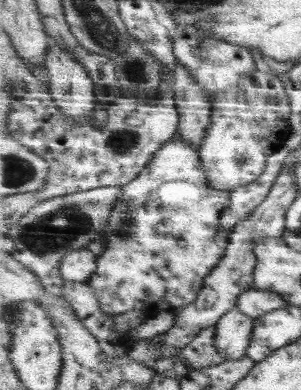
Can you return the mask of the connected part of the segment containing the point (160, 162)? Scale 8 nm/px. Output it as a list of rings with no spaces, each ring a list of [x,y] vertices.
[[[182,137],[168,142],[152,163],[124,188],[123,198],[103,233],[107,252],[99,258],[96,276],[88,280],[101,297],[102,311],[119,315],[131,310],[145,310],[147,318],[151,318],[193,304],[199,298],[206,278],[214,274],[229,251],[232,234],[229,229],[223,229],[222,218],[227,208],[231,208],[233,191],[219,191],[210,184],[210,175],[199,149]]]

